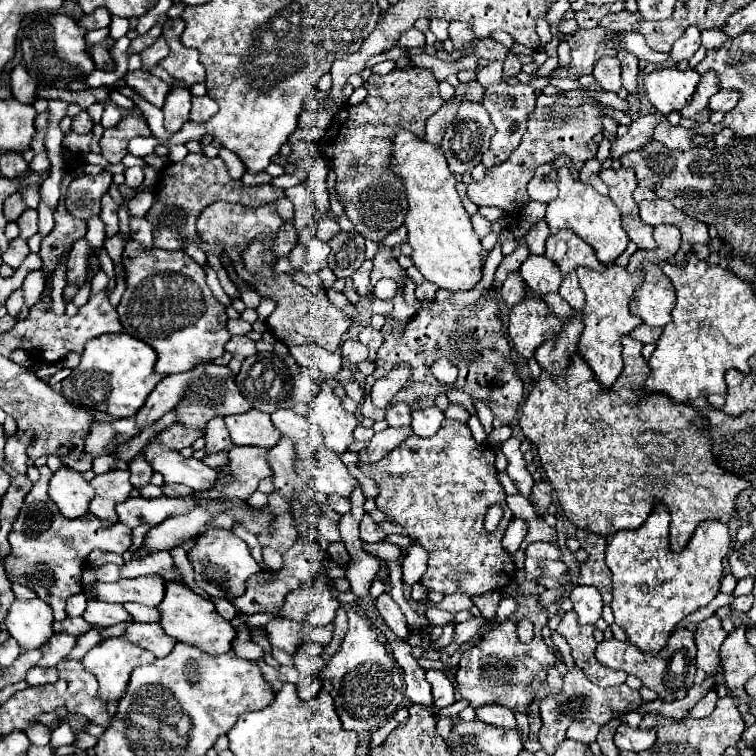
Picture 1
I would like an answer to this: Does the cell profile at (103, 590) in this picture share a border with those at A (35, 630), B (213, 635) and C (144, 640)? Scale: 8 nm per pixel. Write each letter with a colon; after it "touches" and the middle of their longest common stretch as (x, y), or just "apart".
A: apart
B: touches (163, 594)
C: apart

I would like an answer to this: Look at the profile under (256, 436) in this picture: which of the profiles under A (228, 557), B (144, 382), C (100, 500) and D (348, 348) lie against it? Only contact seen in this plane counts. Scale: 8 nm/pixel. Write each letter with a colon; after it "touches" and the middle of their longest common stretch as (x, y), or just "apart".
A: apart
B: apart
C: apart
D: apart

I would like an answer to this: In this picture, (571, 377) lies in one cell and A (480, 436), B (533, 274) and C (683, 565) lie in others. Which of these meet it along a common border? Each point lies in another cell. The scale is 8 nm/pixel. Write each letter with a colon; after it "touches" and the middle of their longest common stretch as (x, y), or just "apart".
A: apart
B: apart
C: touches (670, 527)

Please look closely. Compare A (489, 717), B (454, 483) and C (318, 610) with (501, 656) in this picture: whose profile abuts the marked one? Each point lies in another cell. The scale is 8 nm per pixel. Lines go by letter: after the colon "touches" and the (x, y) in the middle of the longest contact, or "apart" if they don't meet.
A: touches (499, 705)
B: touches (507, 586)
C: apart

